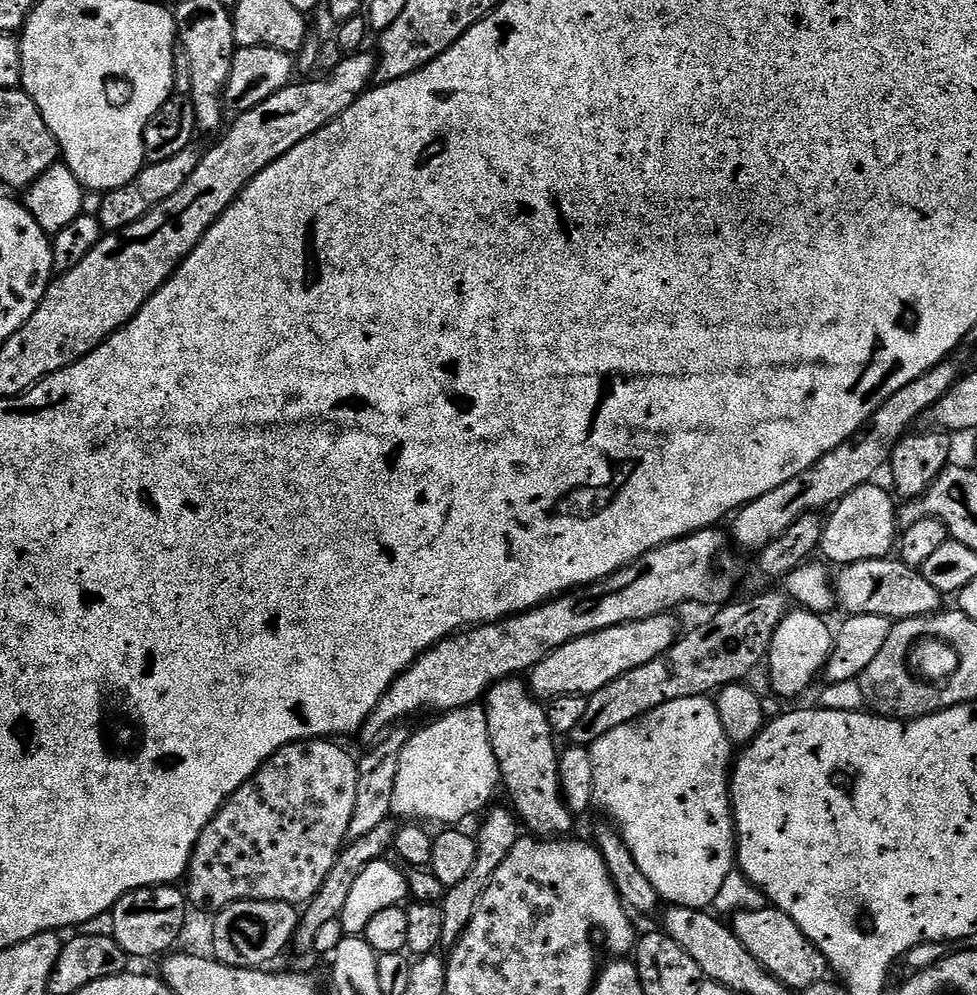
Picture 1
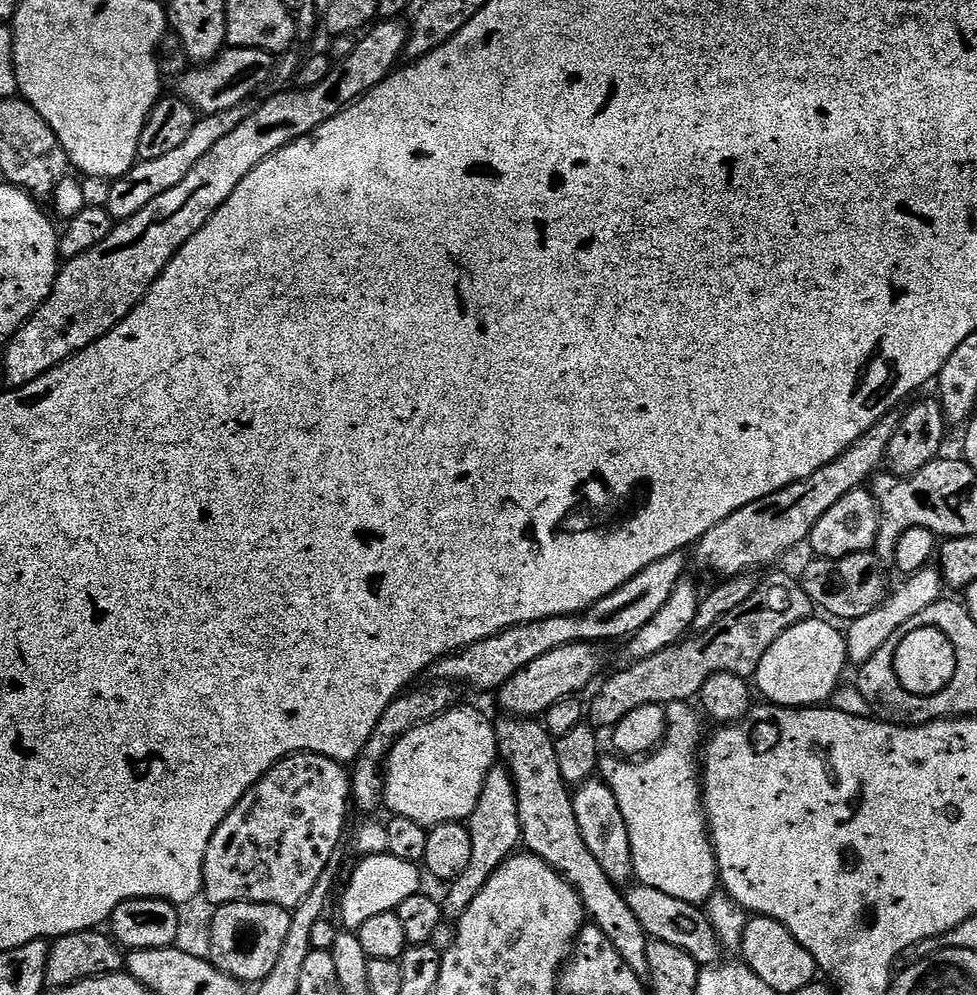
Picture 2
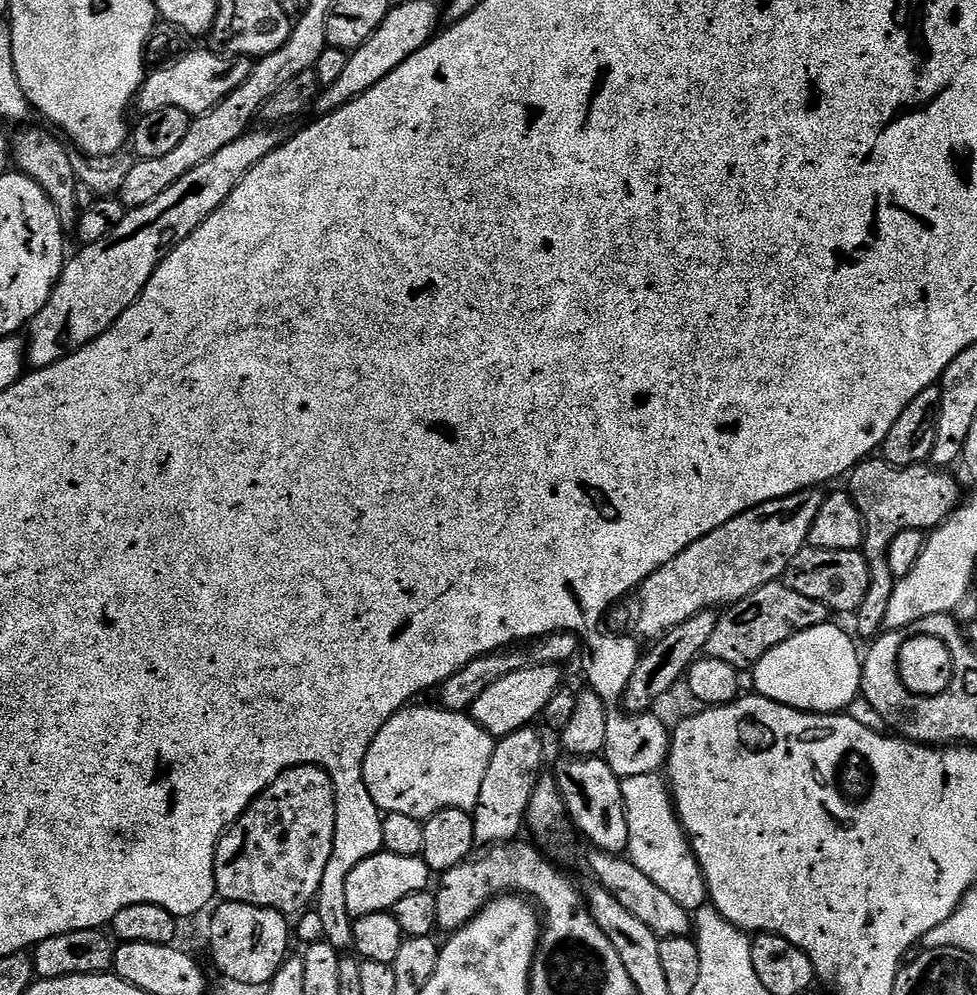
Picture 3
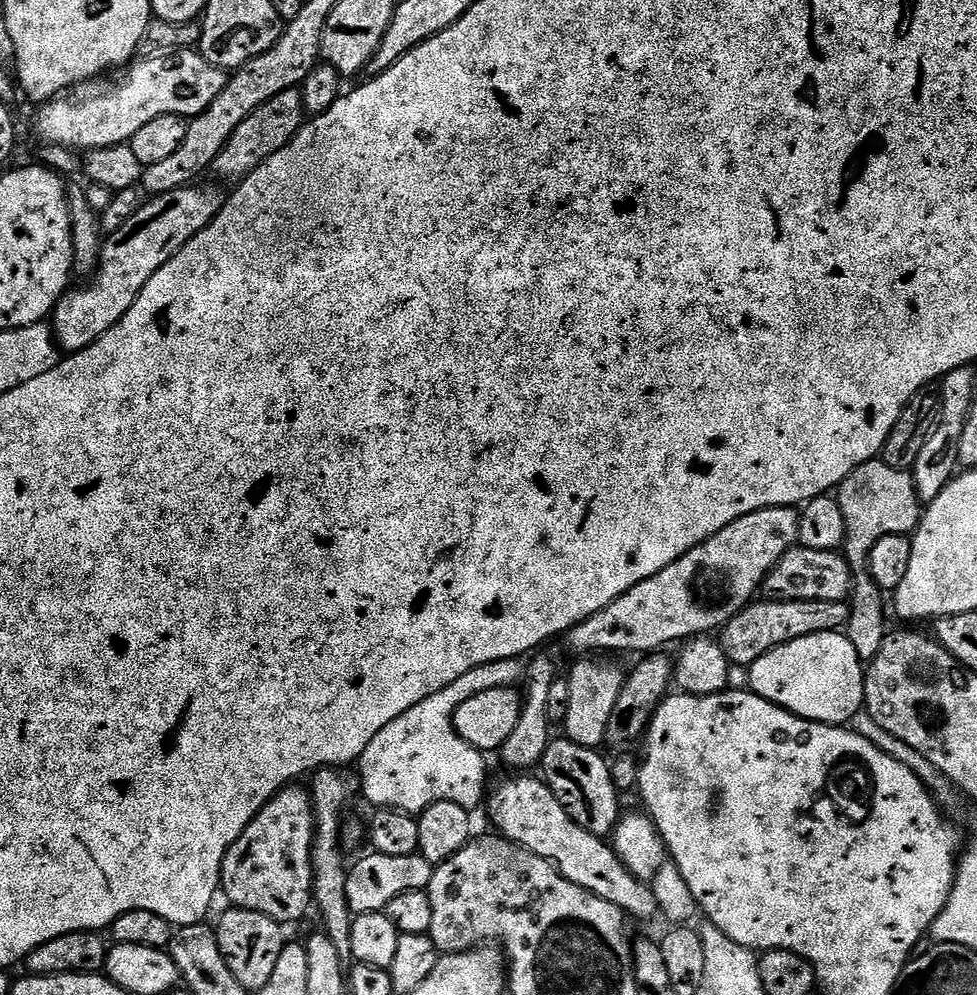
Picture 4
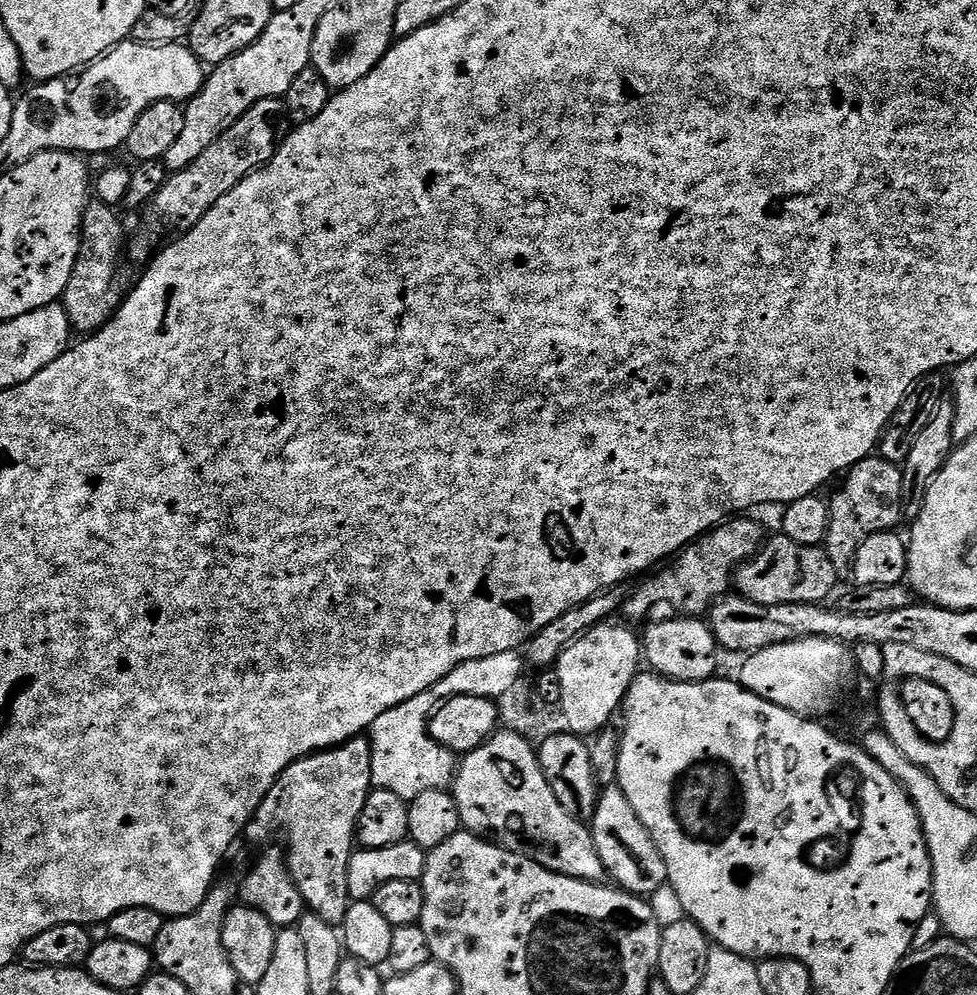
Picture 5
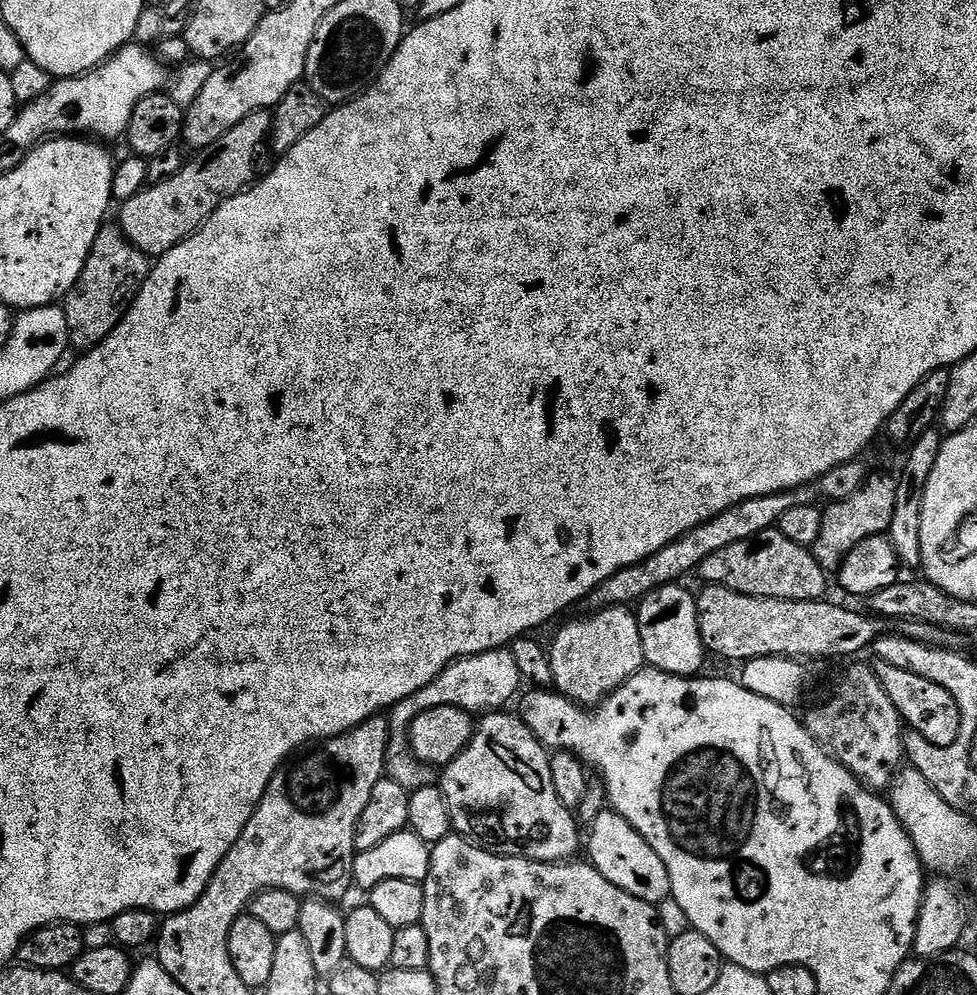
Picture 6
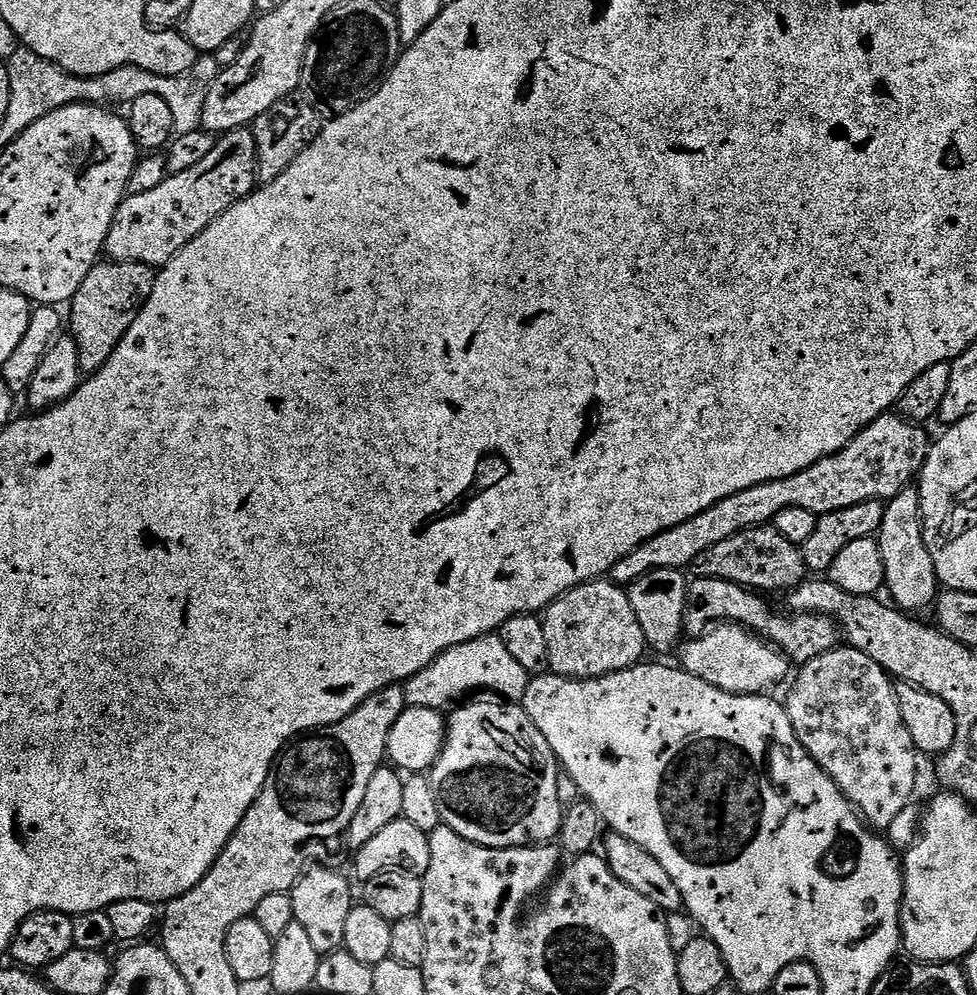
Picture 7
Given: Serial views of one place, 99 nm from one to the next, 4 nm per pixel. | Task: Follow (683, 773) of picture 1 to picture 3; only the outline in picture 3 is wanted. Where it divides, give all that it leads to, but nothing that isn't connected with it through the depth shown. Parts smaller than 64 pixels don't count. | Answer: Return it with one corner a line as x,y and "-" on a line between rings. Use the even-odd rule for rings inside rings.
657,773
642,774
641,777
621,779
620,785
626,822
630,826
628,859
646,874
646,878
650,878
650,882
654,882
654,886
670,894
678,906
696,913
703,904
709,903
708,887
700,863
692,853
692,841
676,816
676,806
672,803
672,793
665,777

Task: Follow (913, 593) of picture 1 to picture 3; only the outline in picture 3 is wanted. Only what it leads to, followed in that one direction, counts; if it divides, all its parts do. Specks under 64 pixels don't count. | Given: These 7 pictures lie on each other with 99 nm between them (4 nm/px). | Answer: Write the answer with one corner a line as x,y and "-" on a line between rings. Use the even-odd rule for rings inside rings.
804,547
790,562
786,573
786,583
798,594
822,602
833,613
848,612
855,614
870,590
870,570
863,551
826,550
825,548

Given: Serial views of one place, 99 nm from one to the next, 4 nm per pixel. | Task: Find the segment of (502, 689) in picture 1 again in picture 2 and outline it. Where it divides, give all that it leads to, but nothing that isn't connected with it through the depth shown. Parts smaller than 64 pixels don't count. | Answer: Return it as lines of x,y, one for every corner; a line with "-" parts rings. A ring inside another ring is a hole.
504,718
496,724
498,756
512,773
518,798
518,822
523,847
532,855
542,858
582,898
587,919
606,938
610,938
614,950
622,954
622,962
642,978
650,974
650,962
646,958
649,936
642,930
642,922
631,912
625,893
606,874
586,842
582,842
582,830
578,830
578,818
574,815
574,802
570,785
560,776
556,740
536,718

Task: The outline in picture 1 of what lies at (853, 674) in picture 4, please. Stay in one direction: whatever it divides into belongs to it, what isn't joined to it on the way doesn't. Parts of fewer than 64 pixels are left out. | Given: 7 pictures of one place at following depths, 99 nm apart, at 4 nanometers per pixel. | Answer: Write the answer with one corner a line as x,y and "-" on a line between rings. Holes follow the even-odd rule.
807,610
789,611
786,618
782,618
782,622
776,630
774,630
774,638
772,645
766,657
766,669
772,675
772,688
780,696
800,696
812,684
815,676
819,677
824,671
824,666
828,662
828,656
832,652
832,642
834,639
833,629
828,629
828,624
823,615
809,612

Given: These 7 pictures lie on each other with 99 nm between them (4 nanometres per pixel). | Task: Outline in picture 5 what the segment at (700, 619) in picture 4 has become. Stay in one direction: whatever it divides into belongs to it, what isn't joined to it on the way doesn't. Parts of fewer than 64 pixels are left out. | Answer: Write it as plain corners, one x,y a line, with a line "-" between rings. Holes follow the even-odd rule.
733,518
719,528
713,528
708,535
701,536
697,543
688,545
675,557
676,568
665,567
661,576
654,577
649,584
642,585
633,596
631,593
625,599
623,619
628,622
647,621
655,604
669,604
676,611
673,613
684,618
703,617
717,601
729,595
736,571
760,551
766,539
763,526
748,519
752,518

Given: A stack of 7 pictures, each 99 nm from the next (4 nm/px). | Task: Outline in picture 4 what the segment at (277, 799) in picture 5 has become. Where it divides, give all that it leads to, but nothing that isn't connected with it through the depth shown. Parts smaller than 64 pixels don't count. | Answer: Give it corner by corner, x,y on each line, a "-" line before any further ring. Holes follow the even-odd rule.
343,767
335,768
317,768
311,777
310,791
312,793
312,809
316,812
316,837
312,847
312,890
314,893
314,904
318,909
320,907
320,920
324,923
322,928
323,935
329,936
334,942
334,947
338,949
338,958
342,958
345,966
353,963
352,951
350,950
350,930
354,913
350,910
348,899
346,898
346,882
348,881
348,868
344,864
345,849
342,847
342,821
345,819
344,811
348,808
348,803
352,800
352,795
357,795
358,780
351,771

